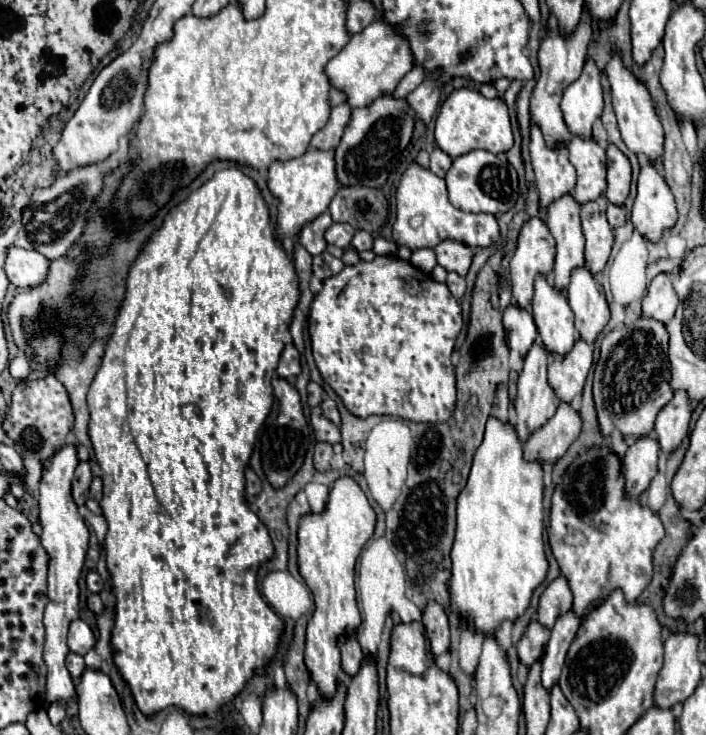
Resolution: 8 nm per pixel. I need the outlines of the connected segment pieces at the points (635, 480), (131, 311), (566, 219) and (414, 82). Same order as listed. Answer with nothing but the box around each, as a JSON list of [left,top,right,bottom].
[[623,436,659,498],[87,168,299,716],[545,196,583,290],[393,66,425,96]]

